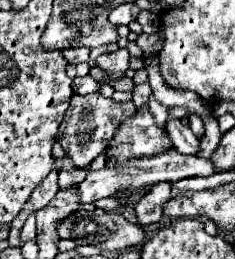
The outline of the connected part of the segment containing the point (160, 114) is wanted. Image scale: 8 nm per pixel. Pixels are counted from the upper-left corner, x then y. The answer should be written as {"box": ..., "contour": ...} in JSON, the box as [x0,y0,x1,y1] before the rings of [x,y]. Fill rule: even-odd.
{"box":[148,95,168,127],"contour":[[[153,95],[149,97],[148,106],[150,112],[152,113],[155,120],[157,121],[157,125],[159,127],[165,127],[166,119],[168,117],[168,108],[158,103],[158,101],[154,99]]]}

